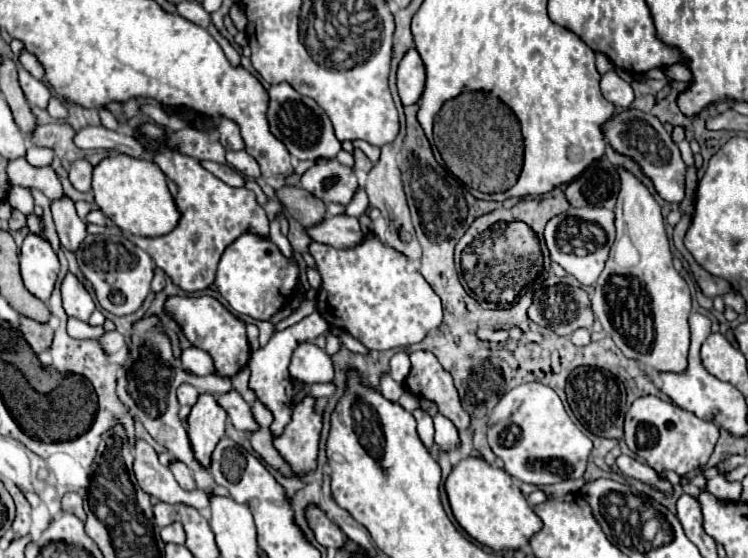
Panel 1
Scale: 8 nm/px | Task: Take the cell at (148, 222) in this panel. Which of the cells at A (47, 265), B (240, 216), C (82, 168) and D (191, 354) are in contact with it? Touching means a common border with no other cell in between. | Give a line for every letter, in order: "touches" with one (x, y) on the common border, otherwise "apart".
A: apart
B: touches (168, 231)
C: touches (91, 178)
D: apart

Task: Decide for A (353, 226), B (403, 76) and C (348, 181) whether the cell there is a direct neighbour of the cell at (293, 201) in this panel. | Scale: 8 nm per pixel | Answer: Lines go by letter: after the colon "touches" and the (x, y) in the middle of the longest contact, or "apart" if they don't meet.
A: touches (314, 223)
B: apart
C: touches (312, 194)

